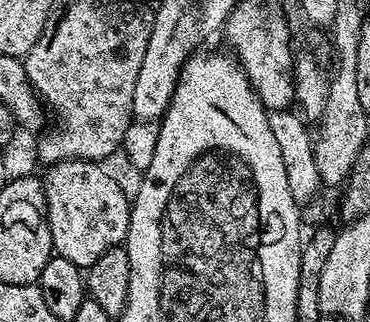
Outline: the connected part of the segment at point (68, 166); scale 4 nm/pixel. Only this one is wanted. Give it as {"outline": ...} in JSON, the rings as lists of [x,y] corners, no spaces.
{"outline":[[[60,161],[48,166],[43,173],[47,219],[51,227],[51,243],[56,256],[71,259],[81,270],[88,270],[109,249],[118,248],[129,230],[130,194],[121,190],[121,185],[105,170],[104,164],[95,161]]]}

